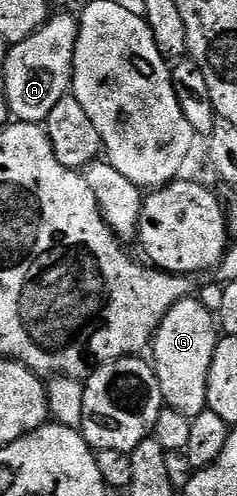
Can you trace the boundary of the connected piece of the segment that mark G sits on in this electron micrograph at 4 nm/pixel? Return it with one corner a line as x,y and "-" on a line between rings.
186,298
175,302
175,306
167,310
151,345
151,363
159,378
159,390
166,408
174,408
179,414
190,418
206,411
207,378
218,339
218,321
214,313
202,306
200,299

